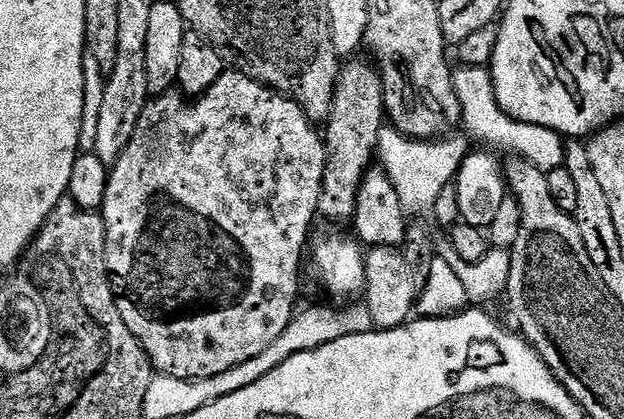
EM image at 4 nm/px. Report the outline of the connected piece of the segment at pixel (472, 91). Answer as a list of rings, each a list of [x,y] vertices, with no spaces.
[[[459,66],[453,72],[453,85],[460,99],[465,131],[490,145],[508,151],[507,154],[526,159],[544,173],[565,166],[566,143],[563,136],[547,127],[518,122],[508,117],[496,101],[494,82],[487,68]]]

